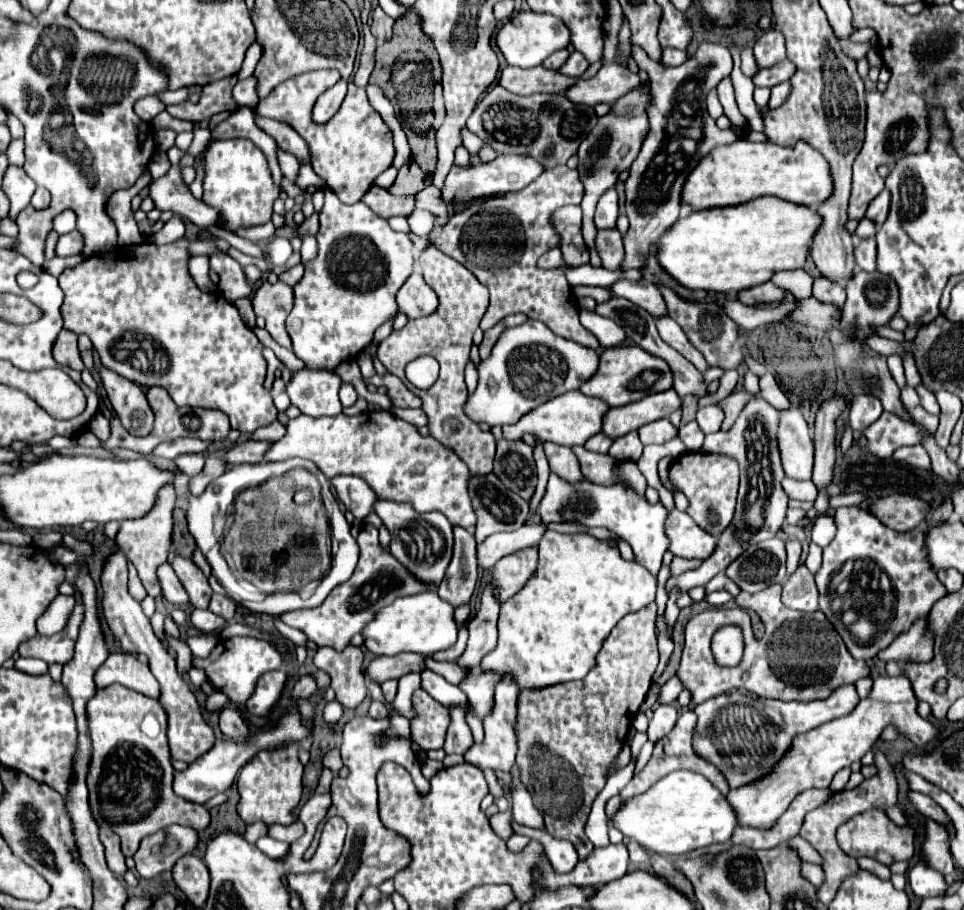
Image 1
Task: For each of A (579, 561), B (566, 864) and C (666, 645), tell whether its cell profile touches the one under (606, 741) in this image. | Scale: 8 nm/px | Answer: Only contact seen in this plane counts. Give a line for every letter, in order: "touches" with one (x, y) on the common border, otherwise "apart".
A: touches (595, 656)
B: touches (563, 839)
C: touches (659, 658)

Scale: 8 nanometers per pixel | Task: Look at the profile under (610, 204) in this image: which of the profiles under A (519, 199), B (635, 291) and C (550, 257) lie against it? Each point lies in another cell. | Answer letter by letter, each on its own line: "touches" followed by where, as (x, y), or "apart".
A: apart
B: apart
C: apart

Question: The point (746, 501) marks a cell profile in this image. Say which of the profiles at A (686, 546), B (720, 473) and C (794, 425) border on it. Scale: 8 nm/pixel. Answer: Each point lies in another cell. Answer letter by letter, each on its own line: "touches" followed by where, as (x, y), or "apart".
A: touches (712, 551)
B: touches (738, 487)
C: touches (778, 447)

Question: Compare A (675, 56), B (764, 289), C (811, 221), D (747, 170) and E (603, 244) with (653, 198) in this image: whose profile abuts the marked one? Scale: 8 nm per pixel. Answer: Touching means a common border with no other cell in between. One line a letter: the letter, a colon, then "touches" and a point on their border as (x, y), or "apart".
A: touches (672, 65)
B: apart
C: touches (664, 233)
D: touches (698, 163)
E: touches (623, 251)

